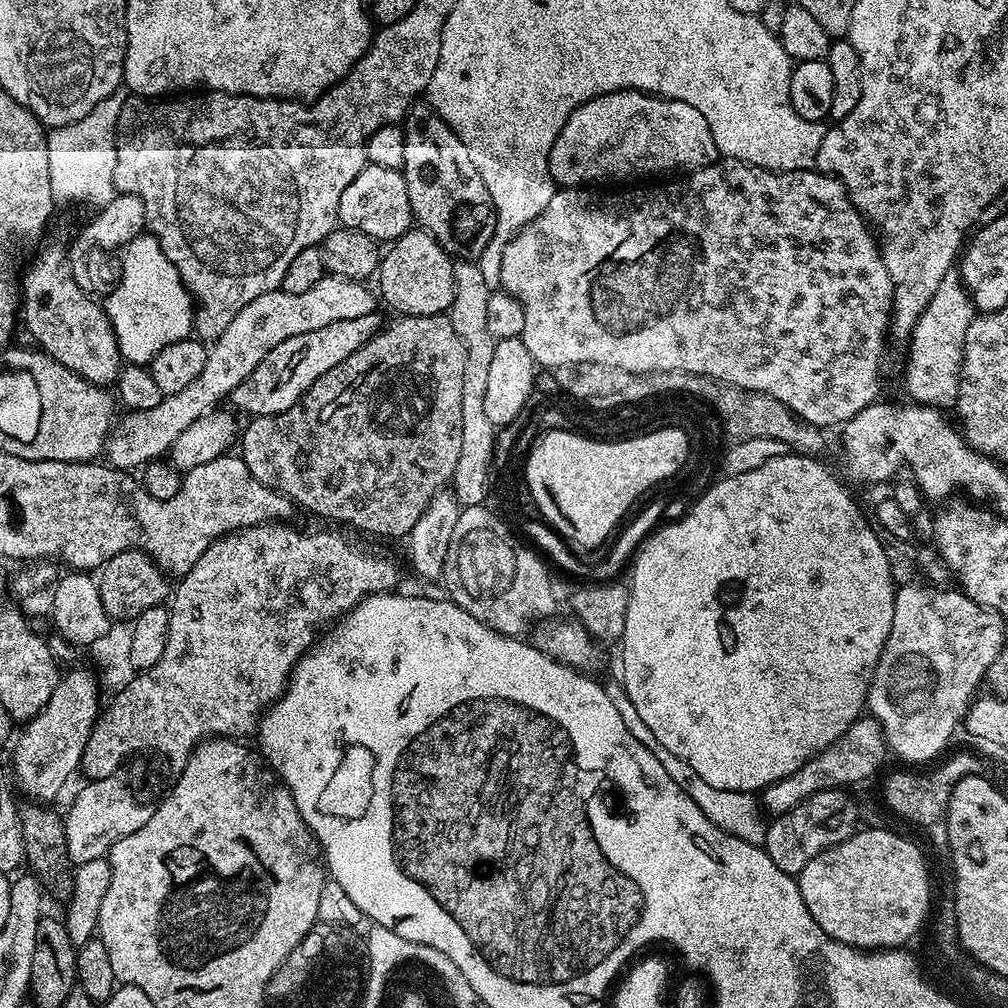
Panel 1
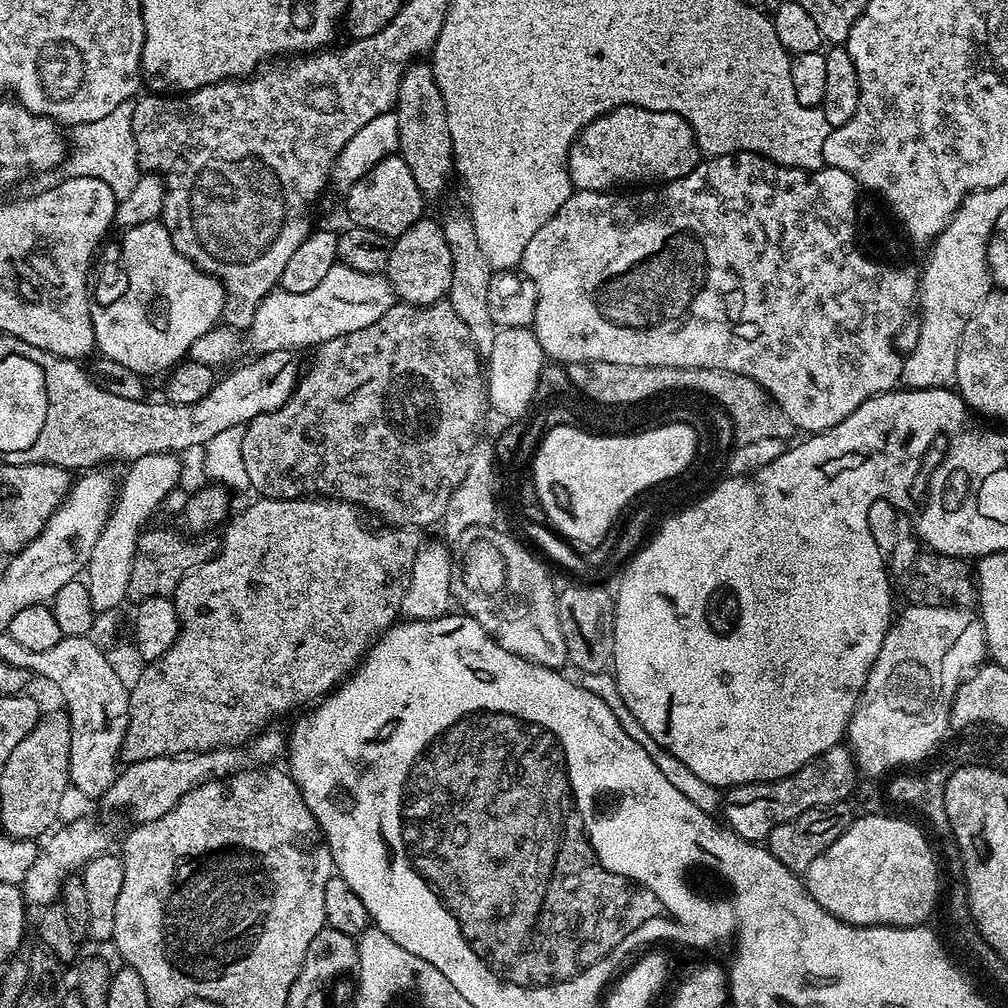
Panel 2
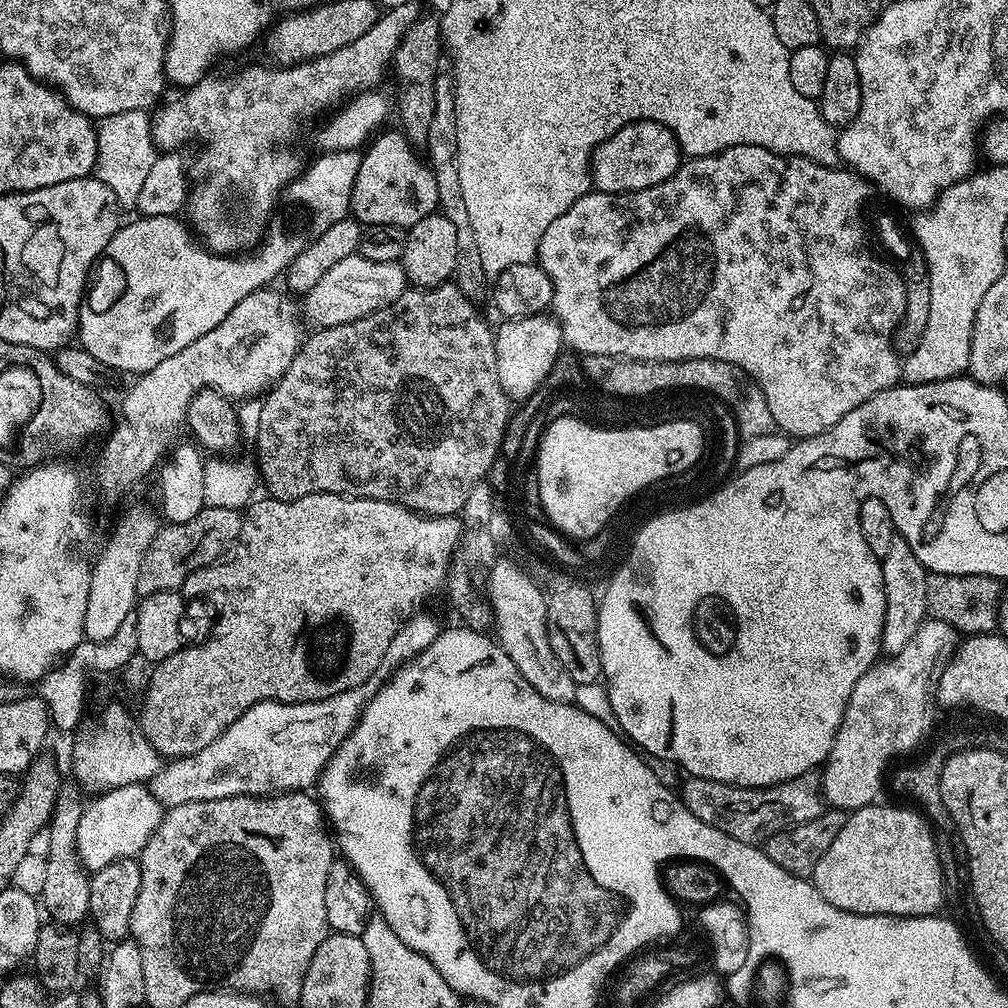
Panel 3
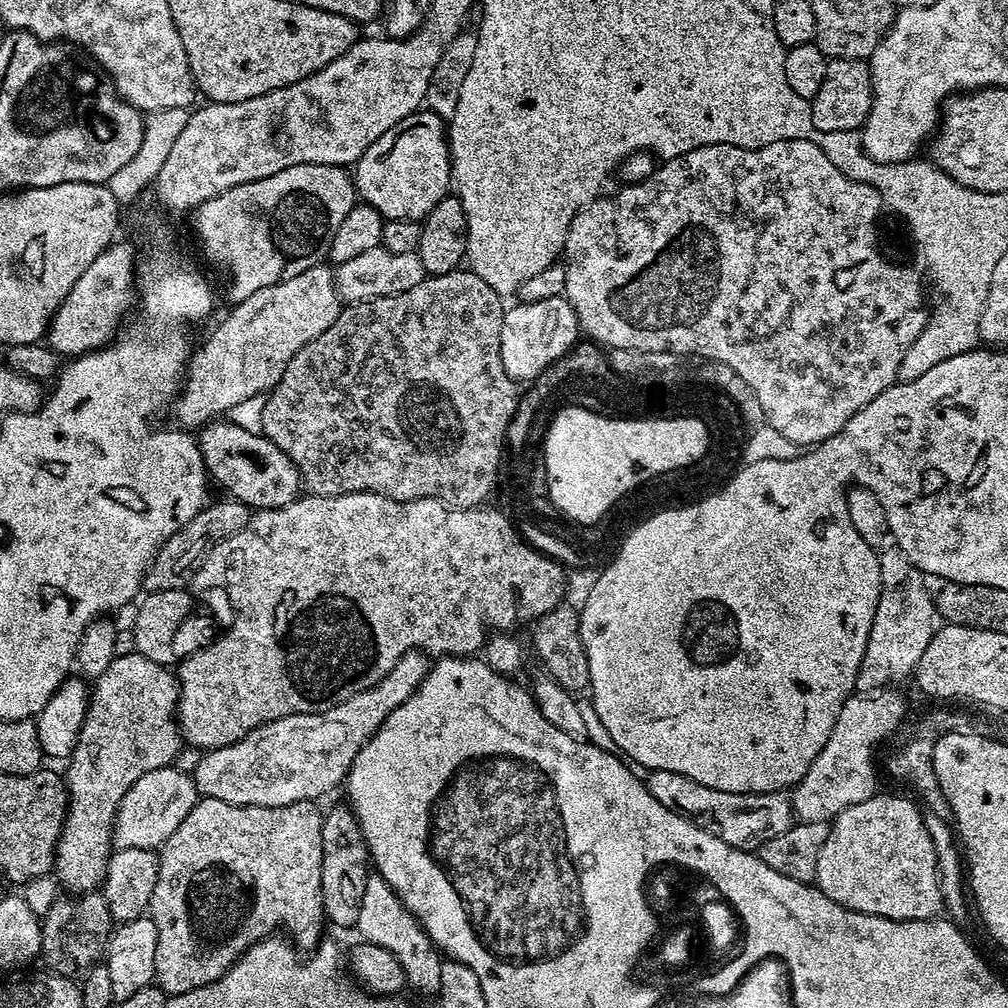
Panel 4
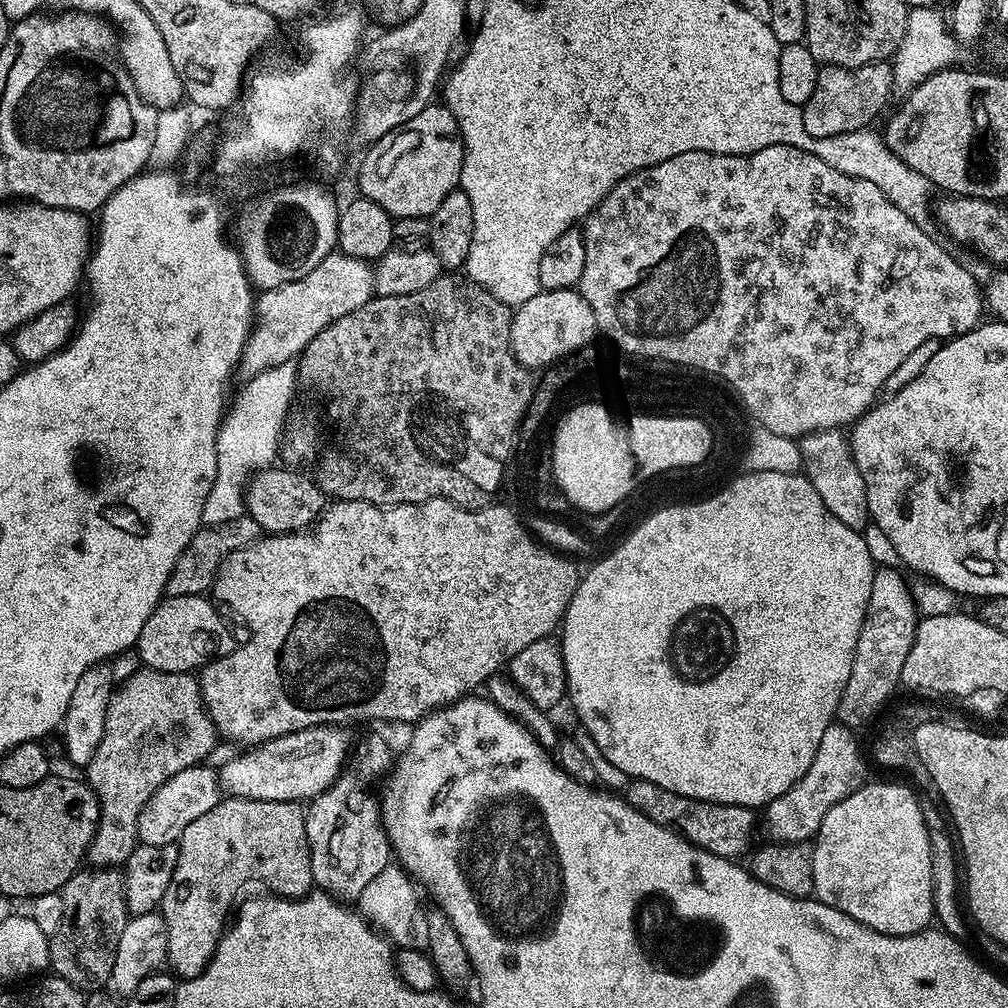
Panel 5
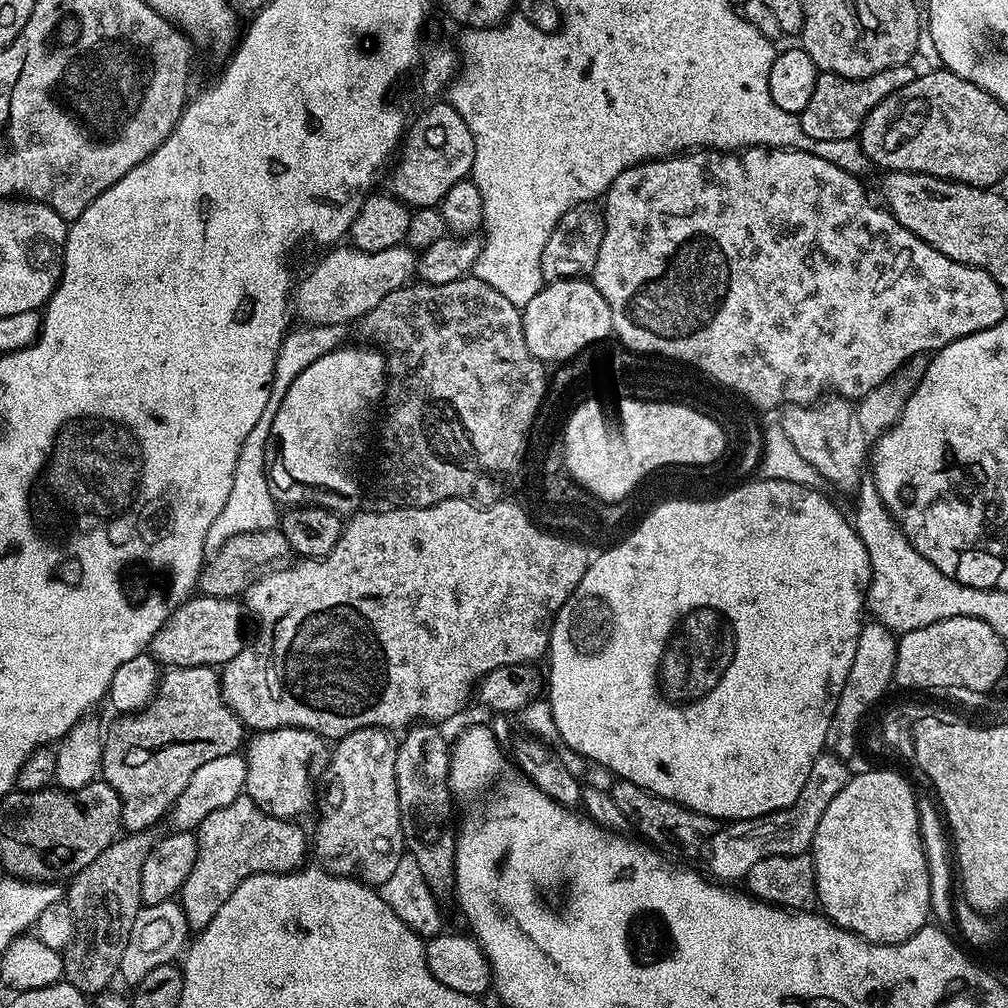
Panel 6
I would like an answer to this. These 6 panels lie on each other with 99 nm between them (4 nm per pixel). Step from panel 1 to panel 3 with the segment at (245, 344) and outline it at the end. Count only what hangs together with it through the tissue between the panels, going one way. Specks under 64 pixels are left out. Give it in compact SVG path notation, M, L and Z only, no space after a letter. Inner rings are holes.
M358 254L350 258L342 258L331 270L324 275L309 292L303 293L304 308L302 304L302 316L313 325L313 329L329 328L330 326L342 326L346 322L354 322L363 316L369 316L380 308L394 302L406 290L404 279L404 265L399 262L370 262L370 258L362 258Z

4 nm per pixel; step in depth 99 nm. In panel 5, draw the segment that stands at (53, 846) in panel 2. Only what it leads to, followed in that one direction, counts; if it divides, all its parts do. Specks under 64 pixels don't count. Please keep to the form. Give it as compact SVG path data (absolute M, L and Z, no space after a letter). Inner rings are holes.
M199 763L192 768L178 770L178 774L174 774L174 778L158 786L156 793L146 802L146 806L142 806L136 831L139 843L150 846L176 844L186 826L190 826L194 818L202 818L206 810L214 810L214 806L219 804L221 799L222 789L217 769Z

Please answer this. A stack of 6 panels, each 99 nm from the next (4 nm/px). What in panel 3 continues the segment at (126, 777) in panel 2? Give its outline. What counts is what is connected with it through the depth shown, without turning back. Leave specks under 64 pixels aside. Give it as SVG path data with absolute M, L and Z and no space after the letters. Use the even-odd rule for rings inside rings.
M371 679L350 690L342 690L342 694L321 700L297 704L283 704L277 700L258 702L242 713L222 735L214 738L210 746L202 746L202 750L189 756L169 759L150 781L152 792L161 805L173 808L186 802L202 802L214 798L270 796L311 789L311 784L313 787L319 781L320 772L328 765L328 759L335 754L336 747L348 737L364 715L364 707L376 695L377 687L377 681Z

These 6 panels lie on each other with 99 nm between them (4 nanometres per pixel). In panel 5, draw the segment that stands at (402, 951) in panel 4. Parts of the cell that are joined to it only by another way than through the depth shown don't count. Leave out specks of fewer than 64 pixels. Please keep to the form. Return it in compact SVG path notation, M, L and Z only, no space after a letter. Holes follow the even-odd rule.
M390 862L362 890L358 901L358 911L373 928L384 933L397 949L427 949L430 930L426 922L425 905L420 905L417 885L399 863Z

